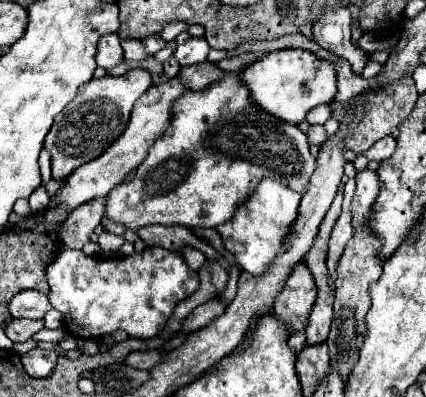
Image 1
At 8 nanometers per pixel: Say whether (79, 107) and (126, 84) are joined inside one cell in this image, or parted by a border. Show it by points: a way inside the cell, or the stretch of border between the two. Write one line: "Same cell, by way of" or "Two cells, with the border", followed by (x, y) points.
Same cell, by way of (78, 101)

